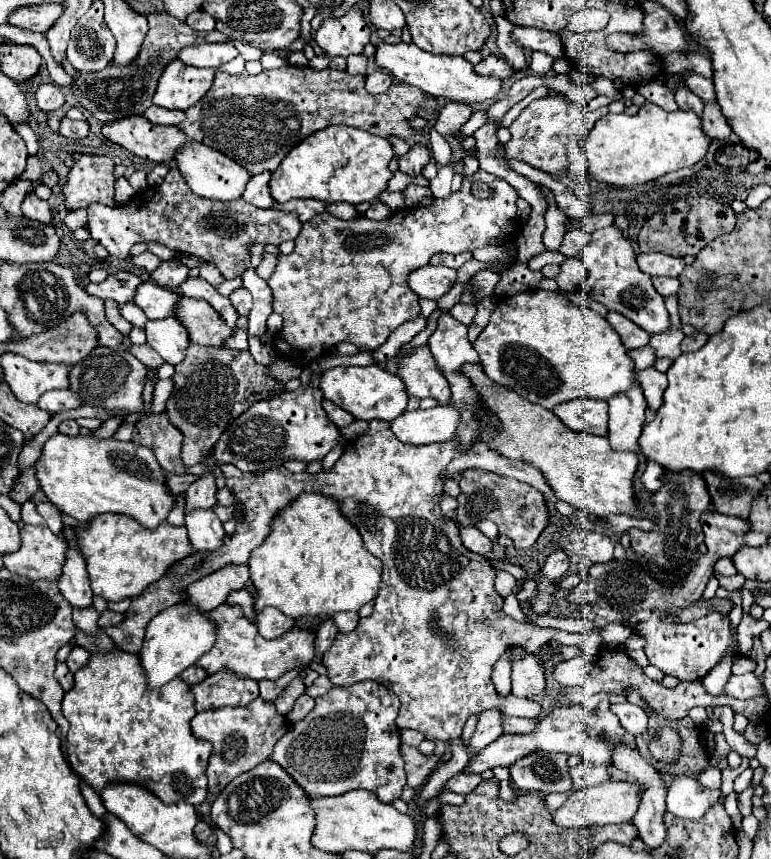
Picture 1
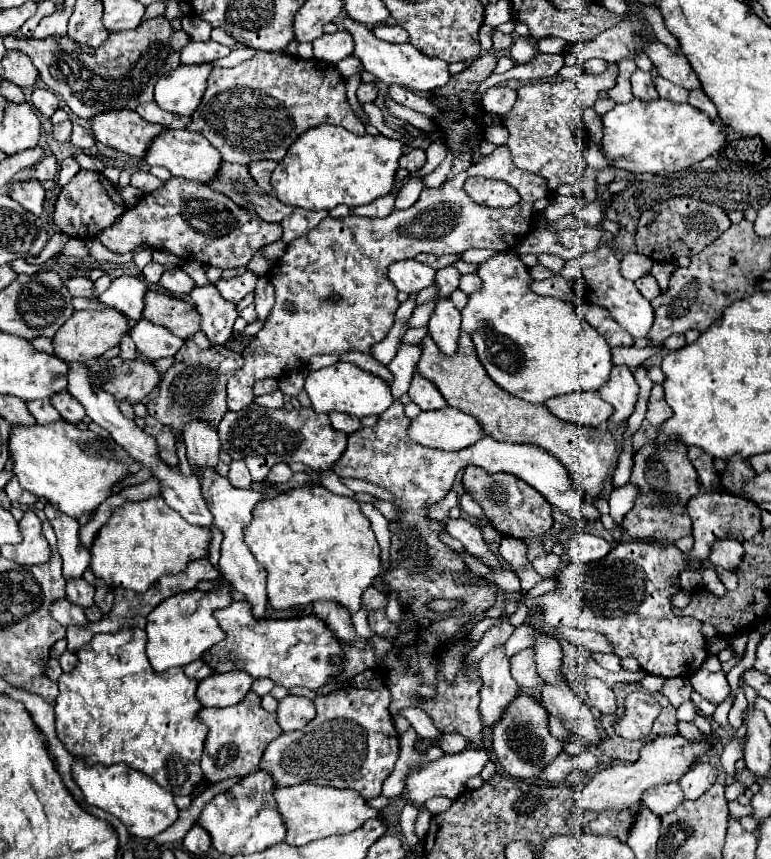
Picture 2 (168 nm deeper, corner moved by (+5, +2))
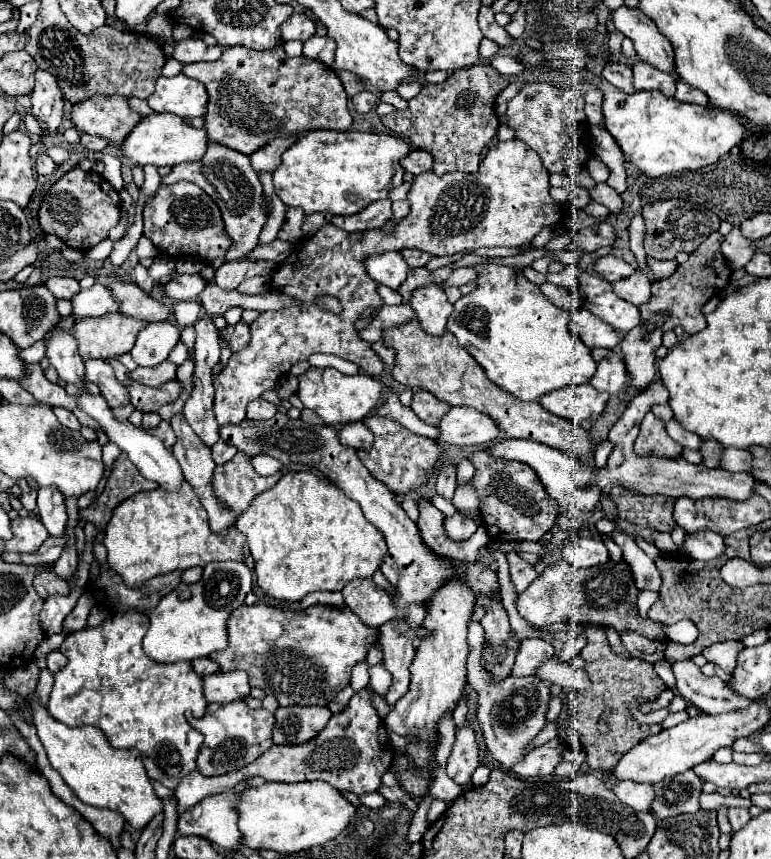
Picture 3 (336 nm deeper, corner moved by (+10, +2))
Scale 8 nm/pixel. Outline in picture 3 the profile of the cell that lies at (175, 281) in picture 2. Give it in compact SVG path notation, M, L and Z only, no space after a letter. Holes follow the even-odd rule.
M177 275L169 283L159 285L163 293L173 301L193 301L205 289L201 275Z

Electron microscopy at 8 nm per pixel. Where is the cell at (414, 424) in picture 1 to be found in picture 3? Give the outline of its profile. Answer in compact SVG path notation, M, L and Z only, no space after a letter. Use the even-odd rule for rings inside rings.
M451 407L447 415L439 419L439 443L467 447L467 445L485 445L495 441L501 433L491 417L483 415L471 407Z

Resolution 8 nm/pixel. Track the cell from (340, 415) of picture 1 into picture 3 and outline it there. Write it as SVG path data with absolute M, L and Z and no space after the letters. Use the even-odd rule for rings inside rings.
M353 421L353 423L345 423L339 429L339 441L345 443L347 447L369 449L373 445L373 433L361 421Z

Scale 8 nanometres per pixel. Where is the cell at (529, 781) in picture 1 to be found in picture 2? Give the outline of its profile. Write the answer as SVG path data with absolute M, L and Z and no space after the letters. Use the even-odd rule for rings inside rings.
M518 691L518 695L510 701L506 713L492 725L494 733L494 751L498 755L500 765L514 779L532 779L536 777L548 763L562 751L562 743L554 739L548 731L548 711L542 707L538 699L528 695L526 691Z

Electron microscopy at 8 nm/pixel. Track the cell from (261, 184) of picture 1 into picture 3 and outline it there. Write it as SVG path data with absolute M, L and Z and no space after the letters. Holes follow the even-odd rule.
M281 139L281 143L269 143L269 147L261 147L261 151L251 155L251 167L255 173L271 173L279 167L281 155L293 145L295 139Z

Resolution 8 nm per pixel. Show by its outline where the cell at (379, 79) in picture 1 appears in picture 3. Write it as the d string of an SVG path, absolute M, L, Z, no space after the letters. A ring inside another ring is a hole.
M361 91L351 99L351 103L359 113L367 113L377 105L377 95L371 91Z

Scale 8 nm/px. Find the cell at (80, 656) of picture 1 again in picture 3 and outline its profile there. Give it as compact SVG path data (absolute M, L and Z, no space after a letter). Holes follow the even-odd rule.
M53 651L53 653L49 653L49 657L47 657L47 669L49 669L51 673L61 671L61 669L65 667L65 663L67 663L67 659L65 659L65 655L63 655L61 651Z

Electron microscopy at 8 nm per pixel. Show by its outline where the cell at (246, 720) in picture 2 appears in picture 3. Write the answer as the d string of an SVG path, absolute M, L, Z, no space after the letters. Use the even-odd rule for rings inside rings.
M245 701L207 705L205 715L201 719L191 717L189 723L205 737L197 757L197 769L201 775L209 775L209 777L225 775L235 769L241 769L253 763L259 755L263 755L273 745L271 729L275 717L265 709L251 709Z

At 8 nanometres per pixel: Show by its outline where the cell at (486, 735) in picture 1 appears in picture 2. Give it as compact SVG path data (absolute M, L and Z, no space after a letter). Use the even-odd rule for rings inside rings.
M504 645L488 651L478 663L482 687L480 687L480 713L482 723L492 725L498 721L506 705L518 691L518 683L514 683L510 675L510 661L506 657Z

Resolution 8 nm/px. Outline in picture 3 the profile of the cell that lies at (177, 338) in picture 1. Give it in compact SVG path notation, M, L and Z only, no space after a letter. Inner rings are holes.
M149 323L139 331L131 349L133 361L141 367L155 367L167 359L179 341L179 329L173 323Z

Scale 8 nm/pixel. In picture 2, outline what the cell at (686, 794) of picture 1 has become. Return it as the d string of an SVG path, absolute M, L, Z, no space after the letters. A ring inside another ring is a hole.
M666 783L666 785L658 785L658 787L652 787L648 789L642 799L640 799L650 811L654 811L654 815L664 815L664 813L670 813L674 811L682 801L684 801L684 795L678 787L678 783Z

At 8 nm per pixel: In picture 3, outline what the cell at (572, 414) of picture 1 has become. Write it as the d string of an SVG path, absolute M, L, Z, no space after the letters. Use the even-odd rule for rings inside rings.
M589 383L561 387L539 399L539 403L547 411L559 417L567 417L573 423L581 423L585 419L599 419L607 407L607 401L609 395L599 393Z

